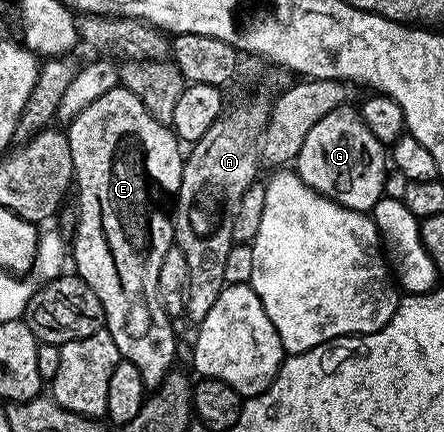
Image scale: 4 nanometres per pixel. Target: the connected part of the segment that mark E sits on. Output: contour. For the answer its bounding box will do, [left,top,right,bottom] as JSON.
[65,87,185,391]

